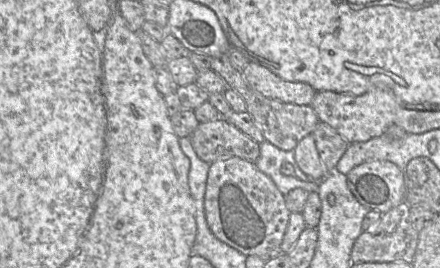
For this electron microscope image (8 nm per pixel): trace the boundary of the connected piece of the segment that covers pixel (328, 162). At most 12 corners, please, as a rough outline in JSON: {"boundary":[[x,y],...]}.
{"boundary":[[321,121],[311,134],[321,162],[333,172],[349,143]]}

